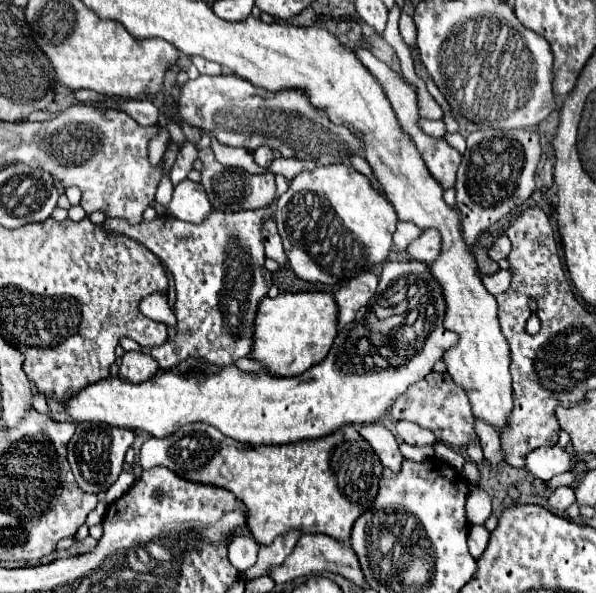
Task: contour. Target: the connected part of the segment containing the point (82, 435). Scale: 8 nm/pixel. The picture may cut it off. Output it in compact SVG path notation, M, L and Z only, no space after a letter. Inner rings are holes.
M100 421L78 423L76 433L68 445L68 461L82 491L96 495L100 491L106 491L118 479L124 467L124 455L128 447L132 445L134 437L136 433L132 429L120 429L120 427L100 423Z

